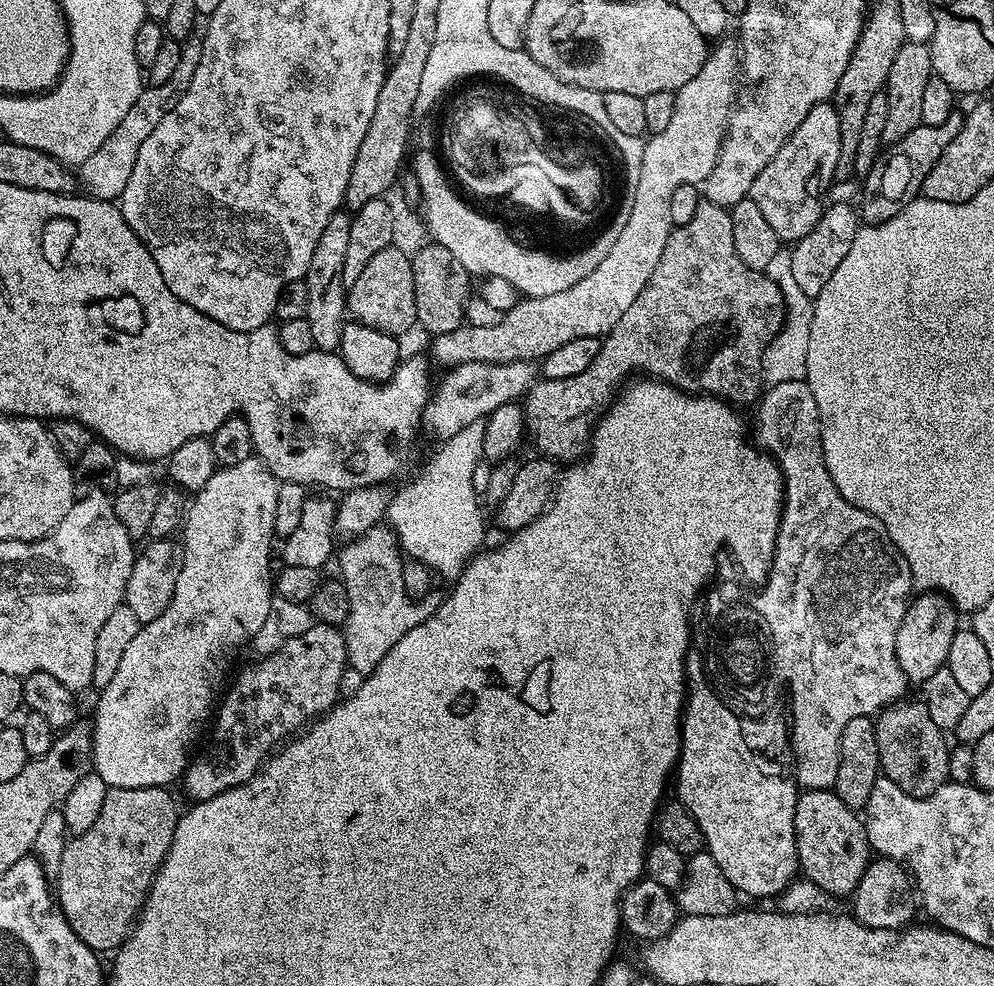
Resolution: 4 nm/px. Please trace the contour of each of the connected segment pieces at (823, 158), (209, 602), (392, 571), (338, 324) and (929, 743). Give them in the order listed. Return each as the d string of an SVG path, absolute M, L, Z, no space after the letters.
M825 102L814 106L810 114L794 130L794 134L766 162L762 174L754 178L750 198L766 222L778 234L781 242L795 242L806 238L814 226L818 226L818 218L824 213L825 201L820 201L816 191L819 188L828 188L840 168L840 151L842 150L842 130L840 116L836 112L835 103Z
M251 456L243 462L238 462L235 466L230 466L226 468L218 468L216 472L211 476L209 482L203 486L202 490L193 495L191 502L186 510L186 515L184 518L184 523L182 525L182 543L184 546L184 565L182 566L182 574L178 574L178 582L174 586L174 598L170 602L170 606L166 606L166 610L162 610L162 614L158 614L158 618L154 618L154 622L149 624L141 624L138 634L134 634L133 640L130 642L130 646L126 646L125 652L122 654L122 663L118 665L118 671L114 673L113 680L110 681L110 686L99 689L98 696L100 696L100 701L96 704L96 717L91 717L90 723L92 726L92 768L94 772L100 775L100 780L104 783L104 786L108 788L162 788L171 785L171 780L179 781L184 775L184 769L188 767L188 761L190 759L190 753L193 751L192 743L196 740L196 732L200 732L204 728L204 723L209 720L214 712L214 704L212 708L212 691L216 688L216 680L220 680L224 676L224 667L228 664L228 659L243 646L244 643L255 641L256 635L264 628L264 623L266 622L266 614L270 614L270 602L274 595L274 569L268 565L268 559L272 556L272 540L274 541L274 533L276 527L274 526L274 513L275 507L277 506L278 500L278 488L280 482L271 470L266 467L264 461L259 457Z
M390 527L371 528L366 530L366 534L349 539L345 544L348 545L338 552L338 578L344 583L348 599L348 616L342 625L348 668L367 674L375 670L382 658L386 658L402 634L414 630L414 626L432 616L434 600L428 596L412 600L408 593L408 580L404 577L406 560L397 543L396 533Z
M341 210L332 215L330 222L326 222L326 230L322 230L322 238L318 238L318 246L314 246L310 266L303 278L307 291L306 317L315 347L322 352L336 352L339 349L342 330L346 323L348 298L346 286L342 282L342 265L346 263L351 221L352 216L347 211Z
M901 698L880 709L875 717L880 770L890 782L911 796L934 794L948 780L948 753L945 733L934 726L930 710L919 699Z

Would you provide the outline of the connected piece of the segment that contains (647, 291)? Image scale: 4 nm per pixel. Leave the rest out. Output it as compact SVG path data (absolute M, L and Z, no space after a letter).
M701 199L690 222L686 222L686 226L673 227L666 250L662 250L662 258L658 258L658 266L654 266L654 274L650 274L642 294L634 298L626 314L618 318L618 326L603 337L600 353L592 365L582 370L582 374L574 374L574 378L537 379L528 395L523 397L527 435L532 435L541 457L553 462L581 459L591 441L598 417L616 399L631 372L647 374L689 394L714 396L736 406L748 404L752 399L755 401L762 392L760 371L764 351L768 349L772 337L784 327L785 319L782 290L778 290L776 283L761 269L746 266L746 262L738 258L731 211Z

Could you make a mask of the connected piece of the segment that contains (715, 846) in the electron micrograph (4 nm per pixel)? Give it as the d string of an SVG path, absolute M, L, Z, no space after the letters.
M696 684L696 692L692 692L692 704L688 704L688 728L680 728L680 759L676 762L674 788L675 784L675 799L683 804L687 812L698 822L704 835L704 848L714 858L714 862L718 862L722 874L726 874L726 878L735 886L737 893L744 895L745 892L748 896L776 898L793 880L797 879L794 810L796 809L798 785L792 776L780 776L780 772L776 772L776 768L768 768L768 764L760 764L760 760L752 760L752 756L748 756L748 748L744 748L744 740L740 740L740 732L736 732L736 720L732 720L732 716L728 716L728 712L724 712L724 708L720 708L720 704L716 704L716 700L712 700L712 696L708 696L708 688L704 688L704 684Z

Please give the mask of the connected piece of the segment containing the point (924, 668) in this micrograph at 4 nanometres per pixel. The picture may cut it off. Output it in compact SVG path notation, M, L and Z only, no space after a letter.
M930 591L918 596L909 603L902 618L902 626L898 626L898 638L894 642L898 666L902 668L902 674L912 686L923 685L937 670L945 667L950 654L950 644L958 629L958 609L948 597L940 592Z

